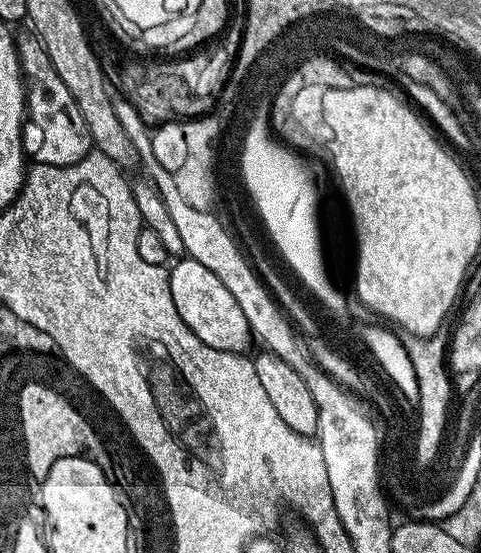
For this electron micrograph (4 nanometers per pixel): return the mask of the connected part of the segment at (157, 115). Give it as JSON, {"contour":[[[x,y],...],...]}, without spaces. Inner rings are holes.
{"contour":[[[230,20],[216,43],[198,48],[188,55],[169,59],[173,61],[127,62],[121,69],[119,82],[123,97],[149,127],[165,125],[168,121],[184,123],[190,118],[204,117],[216,105],[225,90],[230,68],[241,49],[242,28],[240,20]]]}

